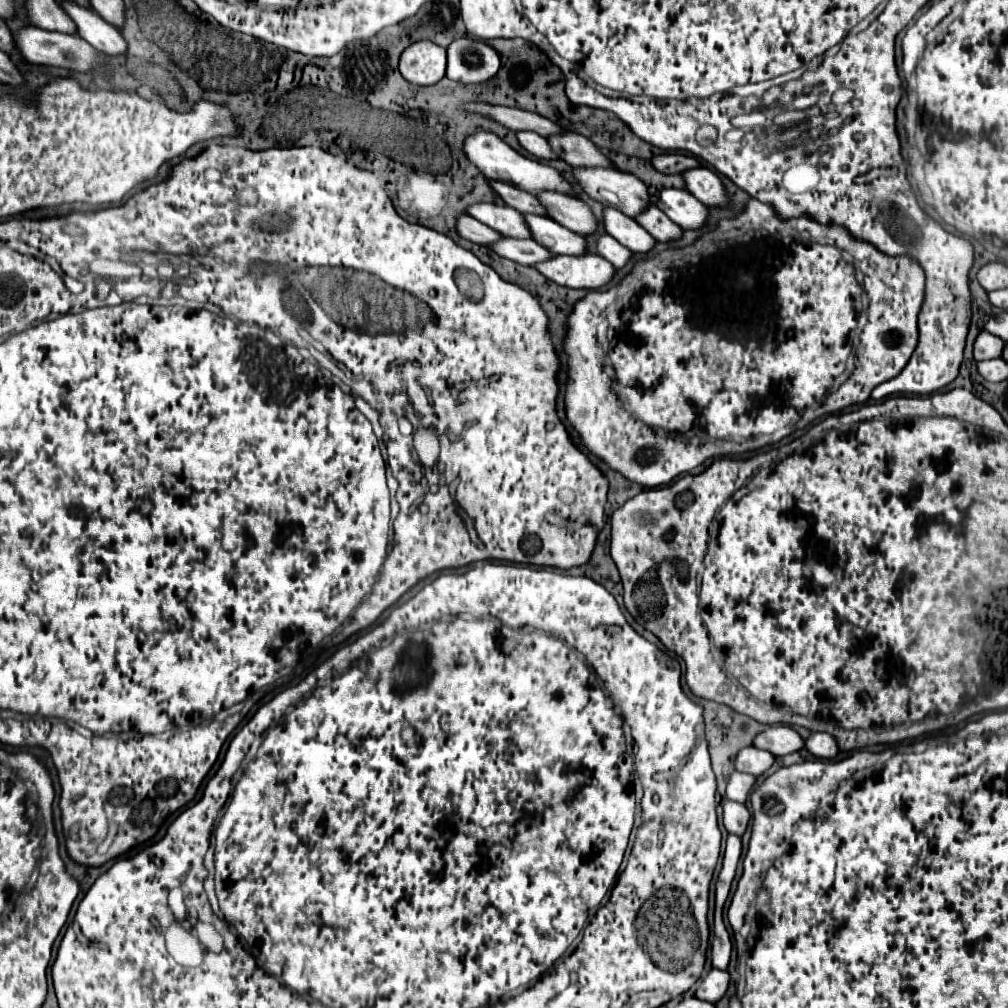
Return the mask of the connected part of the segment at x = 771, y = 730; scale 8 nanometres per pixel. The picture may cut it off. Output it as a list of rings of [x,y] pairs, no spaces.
[[[773,724],[767,726],[761,734],[755,736],[753,746],[771,752],[773,756],[785,756],[791,752],[797,752],[803,748],[803,738],[785,724]]]

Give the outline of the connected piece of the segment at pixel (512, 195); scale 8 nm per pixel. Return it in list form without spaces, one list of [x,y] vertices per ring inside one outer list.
[[[487,180],[489,186],[505,200],[507,206],[513,206],[515,210],[519,212],[529,212],[529,214],[543,214],[545,216],[545,208],[537,202],[537,198],[521,188],[515,188],[515,186],[509,186],[505,182],[499,182],[499,180]]]

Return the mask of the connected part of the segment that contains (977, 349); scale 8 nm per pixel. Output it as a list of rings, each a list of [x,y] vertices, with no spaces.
[[[979,332],[975,344],[973,344],[973,356],[975,360],[989,360],[989,358],[999,358],[1003,352],[1005,342],[989,332]]]

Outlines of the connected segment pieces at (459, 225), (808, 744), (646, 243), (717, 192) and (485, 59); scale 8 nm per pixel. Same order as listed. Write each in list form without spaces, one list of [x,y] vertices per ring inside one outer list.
[[[459,214],[455,218],[455,230],[461,238],[465,240],[471,240],[475,244],[489,244],[489,242],[495,242],[497,238],[501,238],[499,232],[491,230],[489,226],[481,224],[479,220],[471,218],[469,214]]]
[[[811,732],[811,736],[805,740],[805,748],[817,758],[833,758],[839,752],[835,738],[825,732]]]
[[[603,206],[603,226],[607,234],[617,238],[631,252],[649,252],[655,244],[655,238],[645,228],[613,206]]]
[[[699,166],[699,168],[685,170],[681,176],[685,180],[685,190],[689,190],[705,206],[725,206],[727,204],[727,192],[719,176],[713,170]]]
[[[457,38],[447,48],[447,78],[461,84],[481,84],[499,70],[499,54],[485,42]]]

